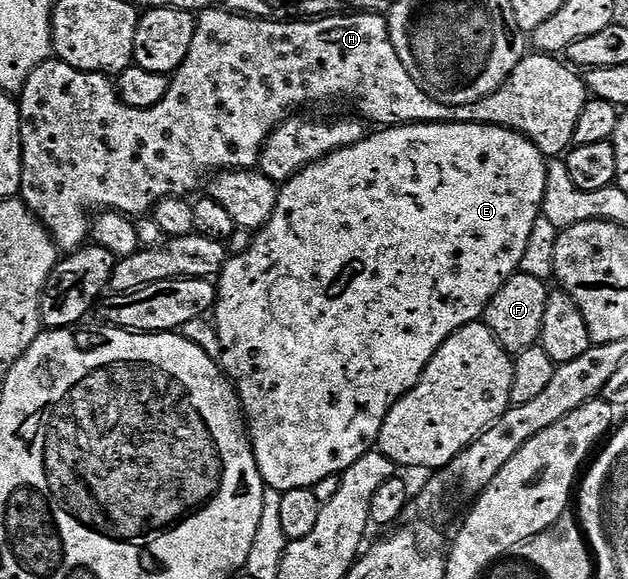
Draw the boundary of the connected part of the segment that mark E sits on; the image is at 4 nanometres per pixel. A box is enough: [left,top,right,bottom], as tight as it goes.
[214,123,549,493]

